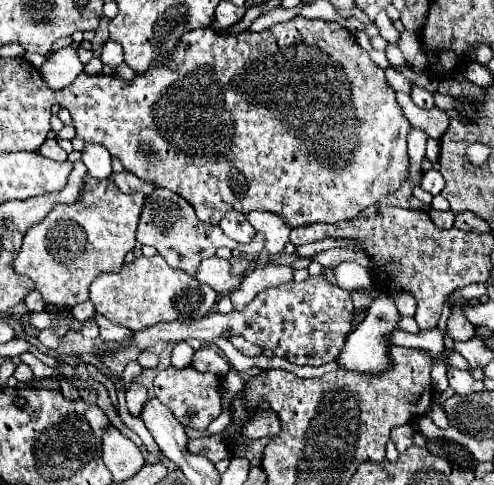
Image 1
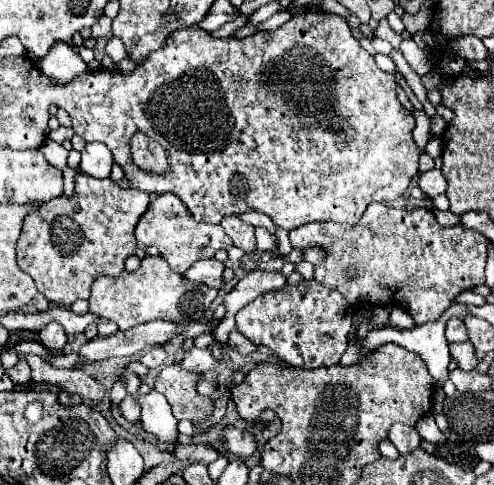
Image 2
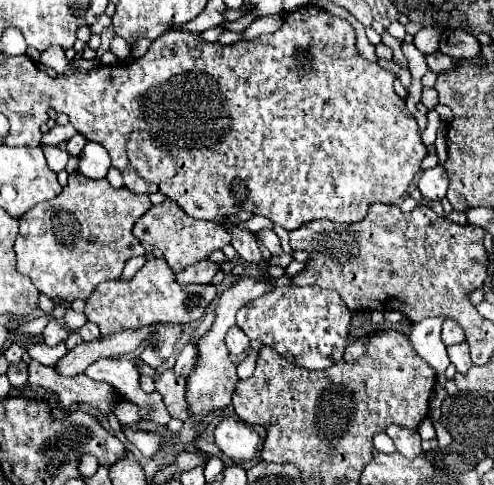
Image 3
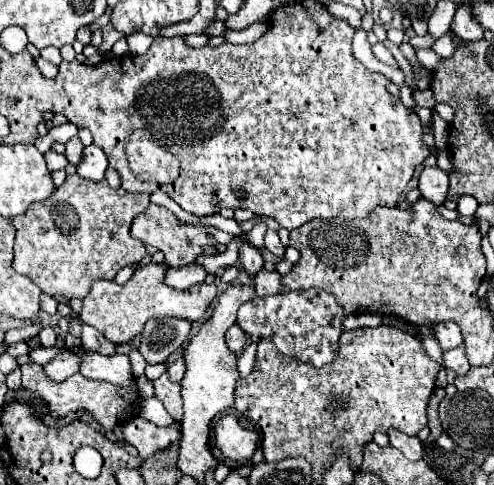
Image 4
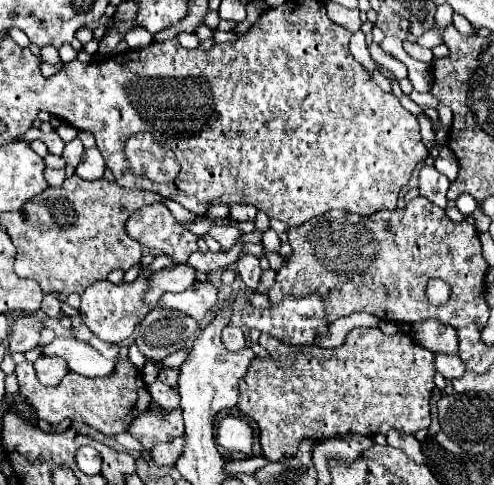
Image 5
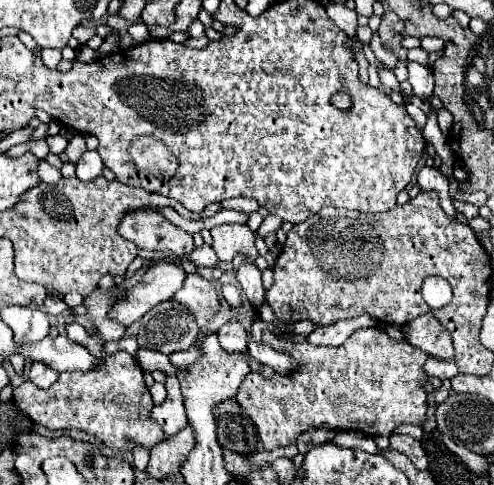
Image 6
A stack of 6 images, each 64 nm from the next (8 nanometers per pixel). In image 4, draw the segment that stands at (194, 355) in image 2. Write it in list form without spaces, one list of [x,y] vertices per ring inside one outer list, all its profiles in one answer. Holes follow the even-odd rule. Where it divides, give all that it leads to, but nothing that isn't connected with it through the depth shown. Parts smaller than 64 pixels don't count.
[[[178,358],[176,362],[172,362],[170,366],[168,366],[168,370],[166,370],[166,374],[168,374],[168,378],[172,378],[174,380],[174,384],[180,384],[180,380],[182,380],[182,376],[184,376],[184,358]]]

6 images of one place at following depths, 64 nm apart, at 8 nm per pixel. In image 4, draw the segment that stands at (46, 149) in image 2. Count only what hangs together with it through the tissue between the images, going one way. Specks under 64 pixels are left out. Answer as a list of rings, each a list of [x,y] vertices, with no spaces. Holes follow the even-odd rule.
[[[50,150],[50,152],[46,152],[46,164],[48,164],[48,170],[54,172],[54,170],[62,170],[62,168],[66,168],[68,160],[66,160],[64,154],[56,154],[56,152]]]

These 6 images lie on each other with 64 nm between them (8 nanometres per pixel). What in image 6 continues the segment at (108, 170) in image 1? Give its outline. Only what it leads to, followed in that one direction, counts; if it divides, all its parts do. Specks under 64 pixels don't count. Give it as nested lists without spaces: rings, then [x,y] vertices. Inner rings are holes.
[[[86,150],[76,164],[76,176],[84,182],[90,182],[102,174],[102,168],[104,164],[102,164],[100,154],[96,150]]]

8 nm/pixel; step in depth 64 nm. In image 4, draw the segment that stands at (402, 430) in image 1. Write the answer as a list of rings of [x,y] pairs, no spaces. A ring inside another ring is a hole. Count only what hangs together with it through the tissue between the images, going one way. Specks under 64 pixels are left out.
[[[394,428],[388,430],[388,436],[390,436],[390,444],[396,446],[408,460],[416,462],[422,458],[422,444],[420,444],[418,436],[408,436],[408,434],[394,430]]]

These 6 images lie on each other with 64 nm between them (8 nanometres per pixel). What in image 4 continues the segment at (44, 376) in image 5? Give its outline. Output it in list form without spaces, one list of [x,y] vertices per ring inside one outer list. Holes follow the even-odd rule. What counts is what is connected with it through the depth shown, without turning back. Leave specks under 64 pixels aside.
[[[60,352],[42,368],[44,368],[46,378],[50,378],[54,382],[62,382],[68,376],[72,376],[74,372],[78,372],[78,366],[80,366],[80,356],[76,356],[74,352]]]

